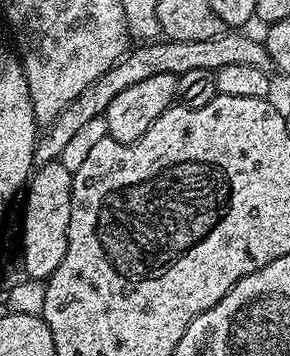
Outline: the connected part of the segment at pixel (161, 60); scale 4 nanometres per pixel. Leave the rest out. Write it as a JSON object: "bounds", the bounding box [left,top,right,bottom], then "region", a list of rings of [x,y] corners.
{"bounds":[33,30,273,166],"region":[[[226,30],[218,34],[218,38],[205,38],[203,42],[178,42],[167,38],[157,39],[155,42],[137,43],[131,50],[125,52],[123,59],[110,70],[98,78],[86,88],[70,106],[55,119],[55,122],[47,127],[47,132],[37,139],[33,163],[41,166],[49,164],[60,158],[67,143],[70,142],[78,130],[82,129],[90,121],[99,119],[103,112],[109,108],[110,102],[126,90],[129,86],[135,86],[143,82],[145,78],[154,78],[154,74],[174,74],[181,76],[190,70],[210,70],[216,72],[222,66],[258,66],[258,70],[271,73],[273,71],[270,58],[266,54],[263,43],[252,36],[243,36],[240,30]]]}

